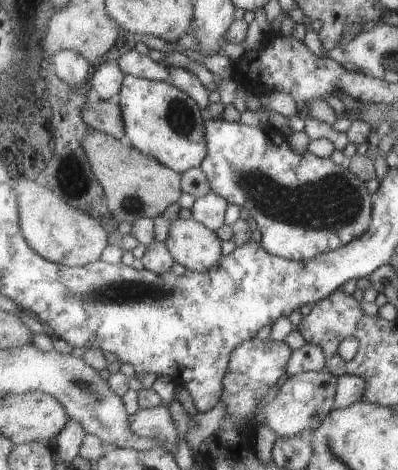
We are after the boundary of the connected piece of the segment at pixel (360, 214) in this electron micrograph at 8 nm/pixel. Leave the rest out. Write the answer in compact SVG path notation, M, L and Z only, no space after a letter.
M208 118L205 120L205 138L207 138L208 155L207 158L203 160L201 168L211 179L211 190L219 194L232 205L240 205L251 212L250 216L253 216L258 224L258 229L261 234L263 234L261 244L263 244L267 252L272 253L274 256L293 261L309 261L322 253L334 252L335 250L352 243L356 239L361 238L361 236L364 236L368 232L368 227L374 220L374 196L371 195L369 190L367 190L367 184L350 172L348 165L337 165L333 162L331 157L317 158L315 154L311 154L311 152L308 151L303 154L293 152L291 146L289 146L289 142L286 140L286 136L277 129L245 125L241 122L227 122L227 120L224 120L223 118L217 120L214 118Z

